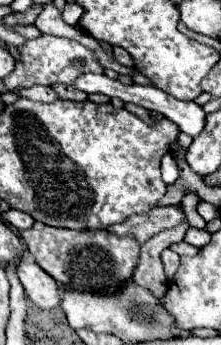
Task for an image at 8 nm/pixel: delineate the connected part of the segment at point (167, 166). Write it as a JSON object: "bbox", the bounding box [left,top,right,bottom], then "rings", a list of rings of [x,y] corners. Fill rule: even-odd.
{"bbox":[161,154,179,186],"rings":[[[165,154],[161,160],[161,174],[162,179],[167,186],[173,184],[177,178],[179,178],[179,172],[177,172],[177,164],[175,158],[171,154]]]}

